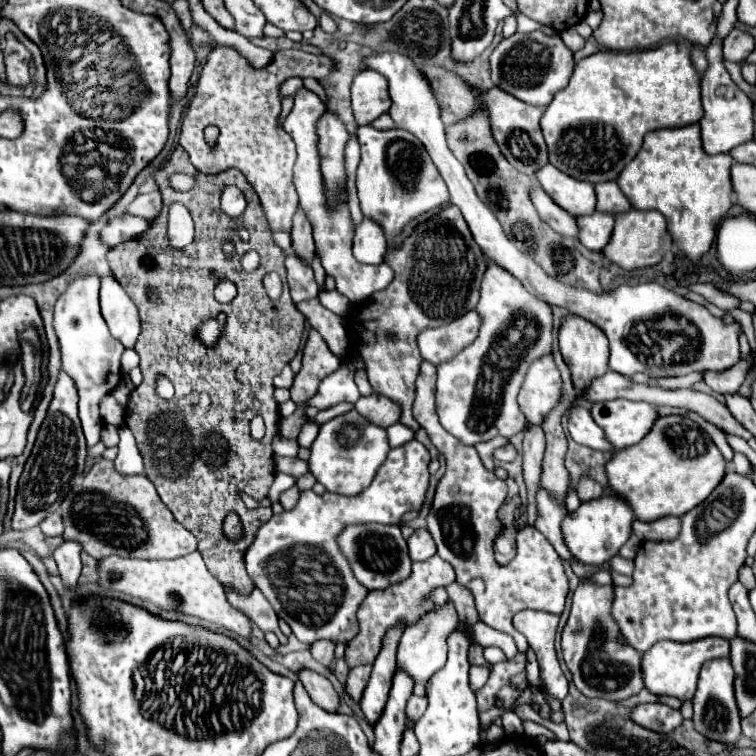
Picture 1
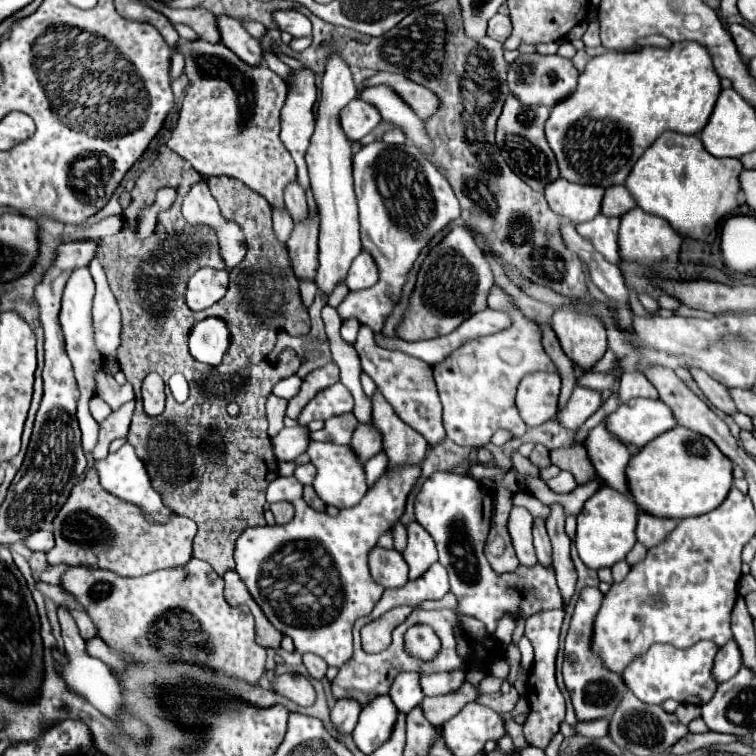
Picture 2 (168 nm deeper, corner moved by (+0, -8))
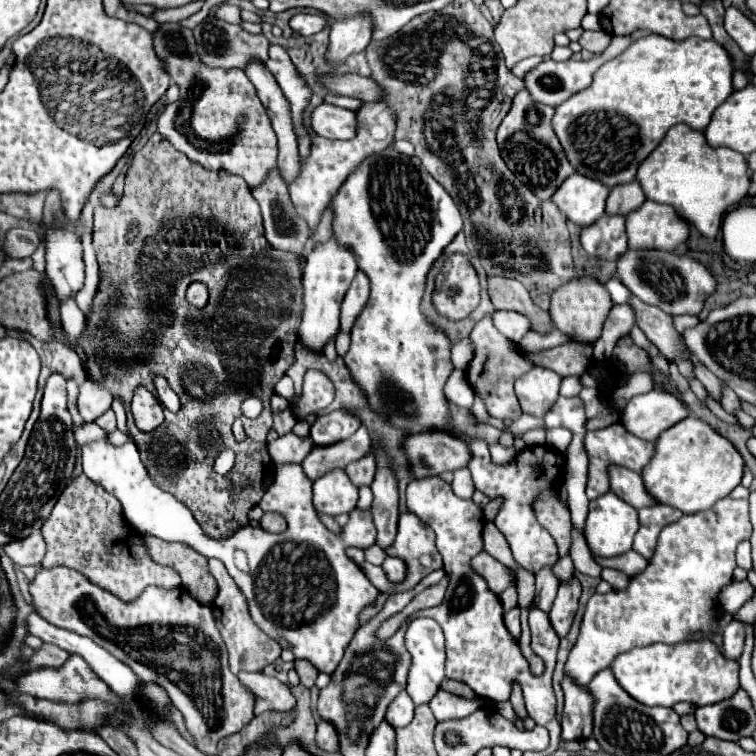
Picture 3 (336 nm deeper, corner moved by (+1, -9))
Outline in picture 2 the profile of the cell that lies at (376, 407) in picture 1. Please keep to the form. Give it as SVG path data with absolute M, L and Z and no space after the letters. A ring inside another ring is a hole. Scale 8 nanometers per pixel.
M371 423L369 425L359 425L355 429L355 435L353 435L349 447L357 455L359 463L365 465L371 457L375 457L381 451L379 431L375 431L375 427L371 427Z

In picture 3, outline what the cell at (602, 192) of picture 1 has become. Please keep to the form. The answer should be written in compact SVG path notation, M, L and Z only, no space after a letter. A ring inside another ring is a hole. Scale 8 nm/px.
M634 180L630 184L618 184L610 190L610 196L606 200L606 214L608 216L626 216L632 210L636 210L638 206L642 206L644 202L644 192L640 188L640 184Z

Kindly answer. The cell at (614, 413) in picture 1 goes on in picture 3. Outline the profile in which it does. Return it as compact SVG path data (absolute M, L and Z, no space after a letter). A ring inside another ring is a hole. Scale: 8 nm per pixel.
M650 390L634 396L626 404L620 422L628 432L634 432L634 436L654 442L666 428L684 420L688 414L680 398L662 390Z

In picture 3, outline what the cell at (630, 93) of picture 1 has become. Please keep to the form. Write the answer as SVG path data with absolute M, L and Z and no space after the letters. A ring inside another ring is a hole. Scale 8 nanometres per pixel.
M650 34L650 36L644 36L636 42L632 42L622 54L618 54L616 58L608 60L606 64L602 64L596 72L594 72L594 82L584 88L582 92L576 92L572 98L568 98L564 104L556 106L556 114L552 118L552 128L570 160L570 164L576 168L578 174L582 176L588 176L592 180L600 180L602 184L606 184L608 188L616 186L616 184L624 184L624 182L632 182L634 176L636 176L636 168L640 166L640 162L660 144L660 140L664 138L664 134L668 132L668 128L676 126L676 124L688 124L692 130L704 130L710 122L710 116L712 112L728 98L728 94L732 94L734 91L732 84L733 66L729 54L718 46L718 42L714 40L702 40L702 38L688 38L688 40L682 40L682 42L674 42L670 38L664 38L664 36L658 36L658 34Z

